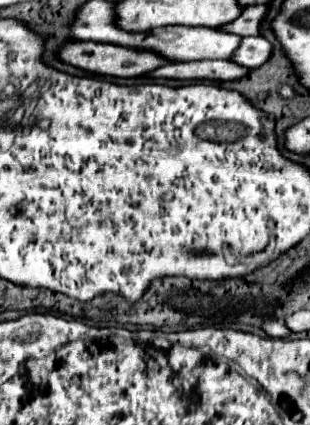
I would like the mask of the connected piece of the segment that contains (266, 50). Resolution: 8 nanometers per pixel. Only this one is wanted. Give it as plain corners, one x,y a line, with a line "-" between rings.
244,37
242,47
238,47
238,55
232,61
242,63
248,69
256,69
264,65
272,57
272,43
264,37

